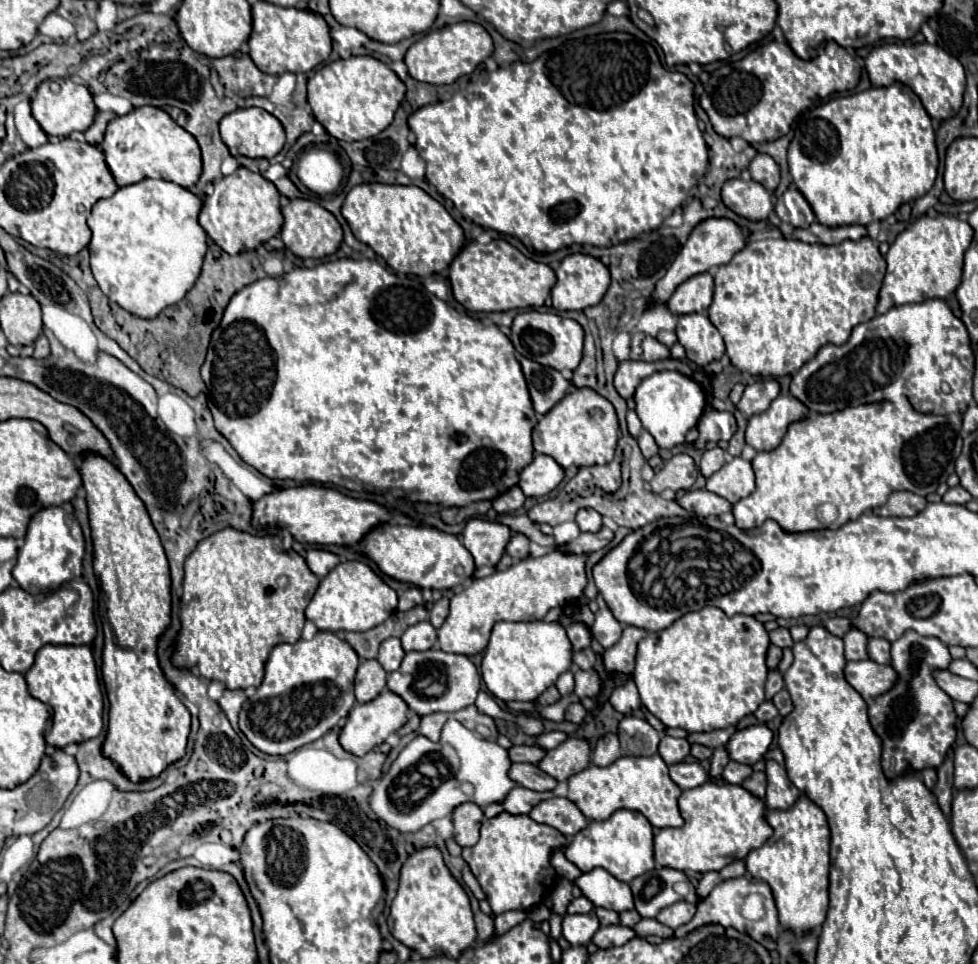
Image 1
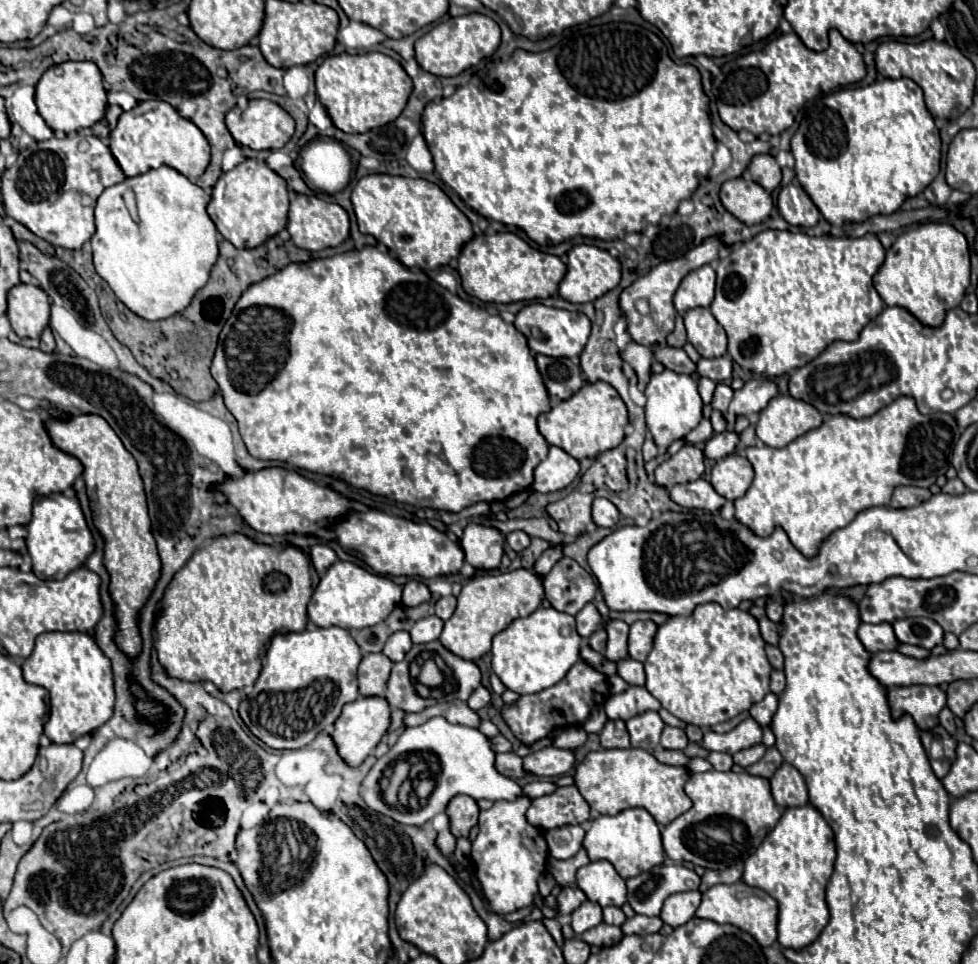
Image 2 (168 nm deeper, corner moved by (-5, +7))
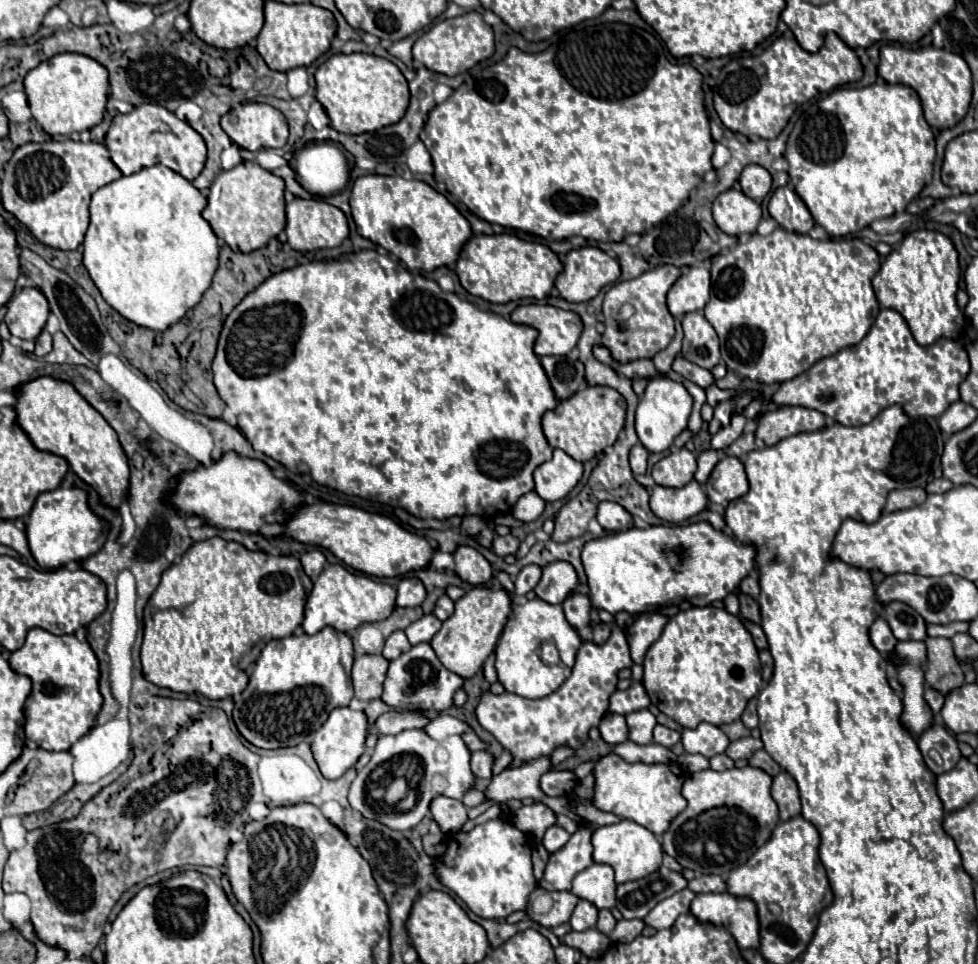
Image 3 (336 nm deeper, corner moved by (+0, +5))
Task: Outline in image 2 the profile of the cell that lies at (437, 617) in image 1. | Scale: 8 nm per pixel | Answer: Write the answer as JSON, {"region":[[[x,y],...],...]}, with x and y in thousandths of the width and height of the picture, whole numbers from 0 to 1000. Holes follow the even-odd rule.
{"region":[[[455,618],[455,620],[449,620],[447,627],[445,627],[445,637],[451,641],[451,643],[459,643],[463,633],[467,629],[467,622],[465,618]]]}

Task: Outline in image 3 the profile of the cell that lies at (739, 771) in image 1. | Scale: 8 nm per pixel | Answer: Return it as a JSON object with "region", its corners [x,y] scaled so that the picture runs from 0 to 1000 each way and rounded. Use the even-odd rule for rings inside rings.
{"region":[[[765,763],[765,766],[761,766],[761,768],[751,768],[751,770],[744,774],[742,782],[744,782],[748,788],[765,788],[765,786],[771,782],[769,776],[771,776],[771,780],[779,777],[779,768],[777,766],[769,766],[769,763]]]}

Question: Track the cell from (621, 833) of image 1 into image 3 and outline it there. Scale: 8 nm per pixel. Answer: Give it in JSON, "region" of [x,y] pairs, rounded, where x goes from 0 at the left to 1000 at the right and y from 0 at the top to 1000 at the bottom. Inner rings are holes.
{"region":[[[634,851],[624,857],[609,857],[605,863],[605,878],[607,878],[605,886],[607,894],[624,896],[628,900],[630,917],[658,911],[671,905],[677,896],[677,878],[671,871],[671,867],[646,851]]]}

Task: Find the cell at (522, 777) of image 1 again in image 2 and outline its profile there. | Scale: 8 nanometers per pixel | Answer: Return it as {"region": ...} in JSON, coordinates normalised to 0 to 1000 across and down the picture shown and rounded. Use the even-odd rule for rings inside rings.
{"region":[[[527,780],[508,782],[508,786],[506,786],[506,795],[508,795],[508,801],[516,803],[518,807],[535,807],[535,805],[537,805],[535,788],[533,788]]]}

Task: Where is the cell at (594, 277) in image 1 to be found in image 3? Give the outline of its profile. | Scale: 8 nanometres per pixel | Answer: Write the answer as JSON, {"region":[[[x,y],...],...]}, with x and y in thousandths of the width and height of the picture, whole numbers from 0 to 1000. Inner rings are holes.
{"region":[[[597,255],[583,259],[577,268],[577,280],[569,288],[569,299],[579,313],[601,313],[618,297],[630,293],[634,274],[613,257]]]}

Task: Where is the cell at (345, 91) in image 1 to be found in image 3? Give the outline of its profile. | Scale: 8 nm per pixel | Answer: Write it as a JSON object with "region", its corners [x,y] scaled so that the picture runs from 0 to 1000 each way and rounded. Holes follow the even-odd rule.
{"region":[[[342,56],[325,68],[323,102],[331,110],[337,131],[350,139],[372,139],[407,127],[419,104],[417,85],[395,60],[380,56]]]}

